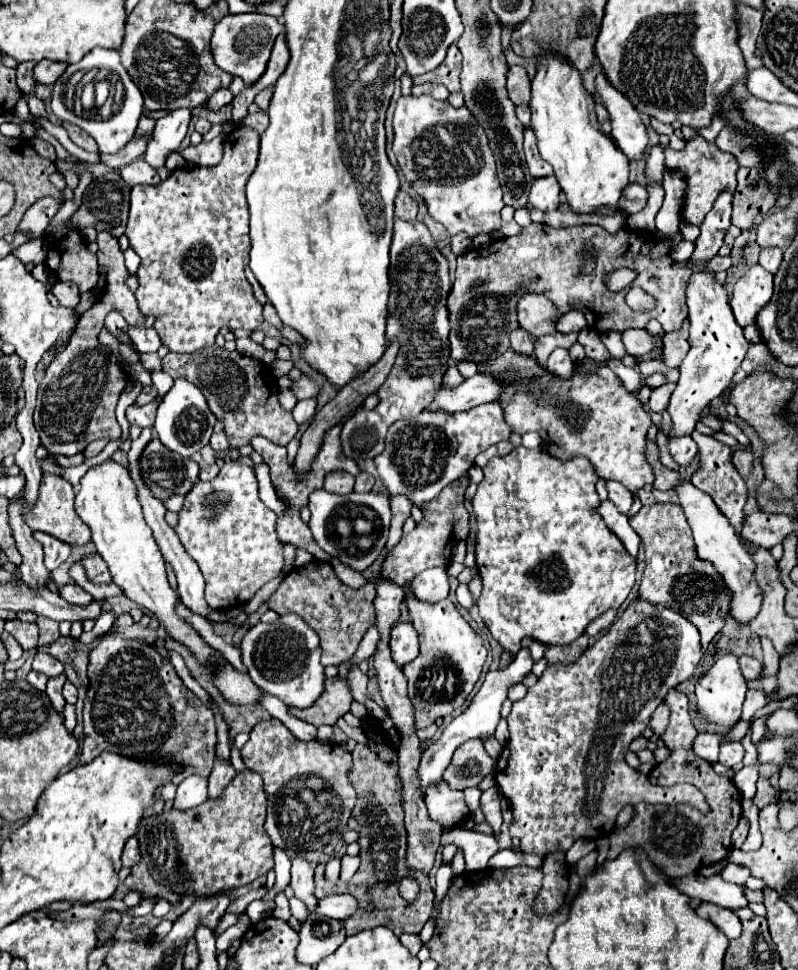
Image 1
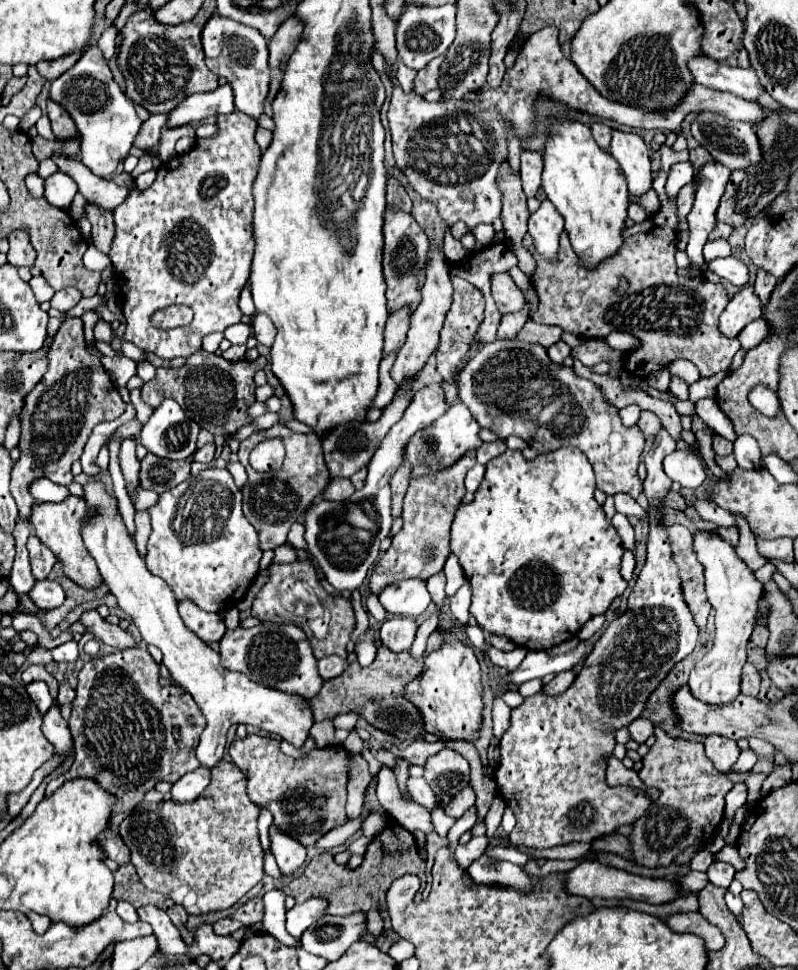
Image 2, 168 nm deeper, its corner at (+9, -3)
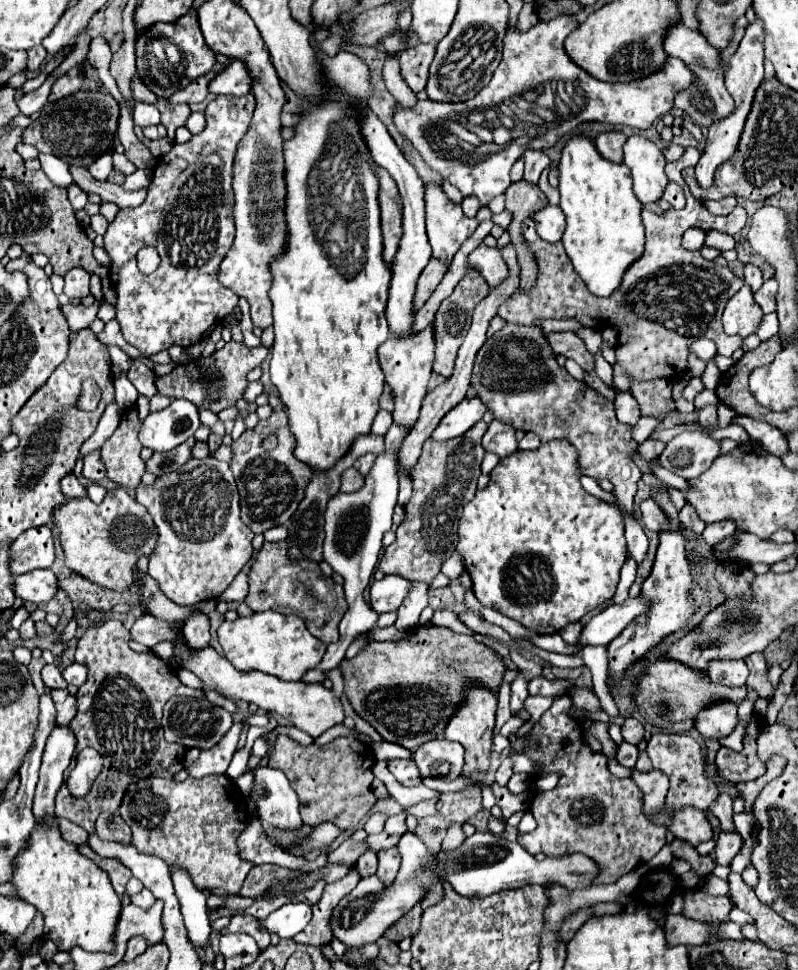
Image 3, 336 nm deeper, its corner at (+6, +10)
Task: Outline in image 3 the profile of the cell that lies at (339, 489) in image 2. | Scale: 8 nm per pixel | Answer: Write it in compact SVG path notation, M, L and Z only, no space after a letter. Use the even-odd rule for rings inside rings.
M349 468L341 476L341 492L357 492L365 486L363 474L359 474L355 468Z

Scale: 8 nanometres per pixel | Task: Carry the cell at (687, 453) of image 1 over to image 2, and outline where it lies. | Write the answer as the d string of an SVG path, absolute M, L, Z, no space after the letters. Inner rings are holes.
M676 449L674 453L670 453L664 459L664 473L672 481L676 481L688 489L696 489L706 479L700 459L692 453L680 451L680 449Z

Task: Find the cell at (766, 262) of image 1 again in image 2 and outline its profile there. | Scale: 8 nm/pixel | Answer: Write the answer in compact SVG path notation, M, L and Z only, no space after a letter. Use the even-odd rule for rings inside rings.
M758 269L758 273L756 273L756 281L754 281L754 289L756 289L756 295L760 297L762 305L768 301L768 297L770 297L774 285L776 285L776 277L774 277L772 273L764 271L764 269Z

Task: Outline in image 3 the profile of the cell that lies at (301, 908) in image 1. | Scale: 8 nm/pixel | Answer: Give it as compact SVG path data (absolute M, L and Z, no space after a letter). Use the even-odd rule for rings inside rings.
M289 902L275 910L275 914L267 916L259 922L259 928L277 934L279 938L293 938L297 932L301 932L307 922L311 920L311 906L305 902Z

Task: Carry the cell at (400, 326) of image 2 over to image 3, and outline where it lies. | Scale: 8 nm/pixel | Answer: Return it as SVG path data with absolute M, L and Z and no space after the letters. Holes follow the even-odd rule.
M431 258L429 264L425 266L425 270L421 272L419 280L417 280L417 292L415 292L415 310L419 310L429 296L433 294L433 290L437 288L437 284L443 280L445 276L445 266L441 266L441 262L437 258Z

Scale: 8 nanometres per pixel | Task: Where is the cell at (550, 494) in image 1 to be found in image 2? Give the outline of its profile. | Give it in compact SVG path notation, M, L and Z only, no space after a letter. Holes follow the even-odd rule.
M576 447L556 449L552 453L538 455L532 461L524 459L524 455L520 451L506 449L506 453L502 453L500 457L486 463L486 475L484 475L484 481L480 483L478 491L474 493L474 501L468 505L460 505L456 511L456 519L452 523L452 553L460 559L464 575L472 587L470 613L476 619L476 623L480 625L480 629L488 631L490 635L508 637L518 647L546 651L546 649L556 647L556 645L568 641L570 637L574 637L588 619L592 619L594 615L606 613L610 609L612 601L624 593L626 581L620 575L620 559L622 559L622 551L624 551L622 541L620 541L616 529L612 527L612 523L604 517L602 507L594 501L594 489L596 489L596 481L594 481L592 465L584 457L584 453L580 453L580 449L576 449Z

